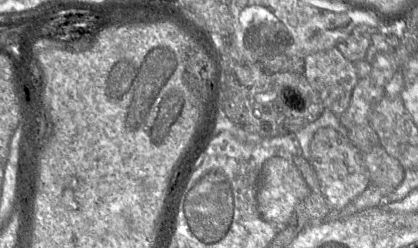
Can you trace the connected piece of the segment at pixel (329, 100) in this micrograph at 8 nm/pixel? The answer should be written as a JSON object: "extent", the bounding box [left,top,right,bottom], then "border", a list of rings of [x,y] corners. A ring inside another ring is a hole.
{"extent":[304,46,358,115],"border":[[[335,46],[304,58],[304,76],[318,92],[324,107],[342,115],[358,82],[354,63]]]}

